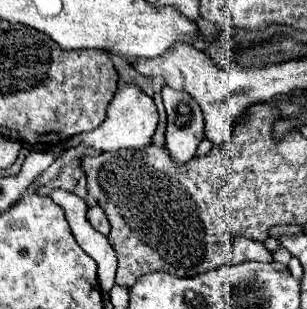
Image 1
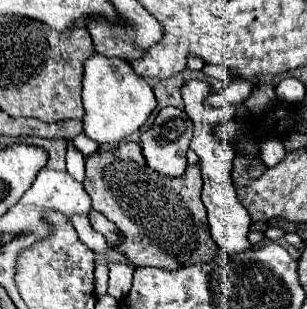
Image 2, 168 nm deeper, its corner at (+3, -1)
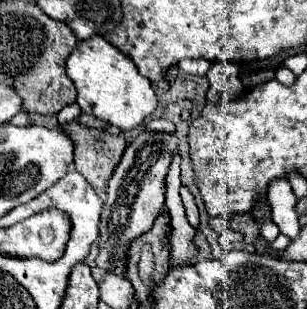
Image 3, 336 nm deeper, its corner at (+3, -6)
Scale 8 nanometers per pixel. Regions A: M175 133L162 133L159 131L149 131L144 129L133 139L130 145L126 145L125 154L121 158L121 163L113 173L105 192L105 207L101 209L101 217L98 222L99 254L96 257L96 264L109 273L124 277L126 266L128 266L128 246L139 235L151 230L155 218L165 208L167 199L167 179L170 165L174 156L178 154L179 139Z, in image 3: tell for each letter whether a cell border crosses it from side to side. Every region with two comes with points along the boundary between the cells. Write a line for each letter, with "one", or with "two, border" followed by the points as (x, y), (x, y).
A: one

